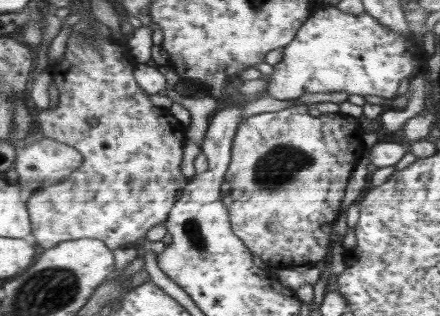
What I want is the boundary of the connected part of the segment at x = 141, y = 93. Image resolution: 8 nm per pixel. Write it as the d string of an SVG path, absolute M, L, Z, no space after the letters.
M71 34L67 39L66 49L62 59L56 62L60 63L55 63L50 66L50 74L52 74L52 81L59 91L59 104L55 108L39 111L35 117L46 138L74 146L84 156L84 159L79 168L76 168L70 175L56 183L56 185L32 193L32 197L30 197L30 201L27 203L29 219L32 223L32 237L34 237L30 241L35 246L36 243L40 245L40 247L37 247L39 252L50 249L62 241L77 240L80 238L94 238L103 241L111 250L118 247L124 248L135 245L138 239L146 237L148 229L152 229L152 227L166 221L176 201L178 189L182 189L187 184L186 176L184 176L184 173L180 169L184 155L187 127L182 126L180 121L176 120L170 111L154 106L150 101L148 93L138 86L136 79L134 79L136 63L125 46L110 45L108 40L101 39L98 39L98 41L82 41L82 37Z

